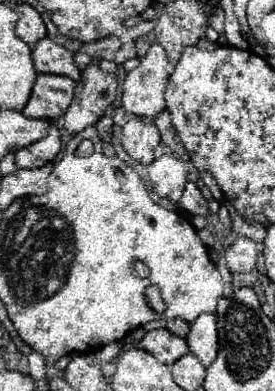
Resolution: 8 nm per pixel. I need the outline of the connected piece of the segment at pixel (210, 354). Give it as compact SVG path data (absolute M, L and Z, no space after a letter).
M202 314L192 324L192 330L188 334L188 344L192 354L204 364L210 366L216 360L218 350L218 330L216 330L216 316L214 314Z

